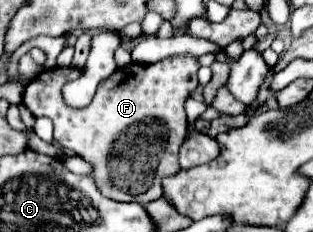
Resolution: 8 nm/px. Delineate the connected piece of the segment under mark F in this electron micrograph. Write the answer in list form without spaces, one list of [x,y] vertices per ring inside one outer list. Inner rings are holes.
[[[174,55],[162,61],[142,65],[130,63],[128,67],[116,69],[108,79],[98,85],[94,101],[84,109],[72,109],[64,105],[62,99],[62,85],[72,81],[76,75],[82,73],[78,67],[52,67],[40,73],[24,91],[22,103],[30,109],[34,117],[48,117],[54,123],[54,141],[82,157],[92,165],[92,177],[96,181],[98,191],[112,199],[112,201],[134,201],[146,205],[154,199],[162,197],[160,179],[166,175],[174,175],[180,171],[178,165],[178,149],[188,133],[186,109],[184,101],[192,95],[198,87],[198,57],[194,55]]]

